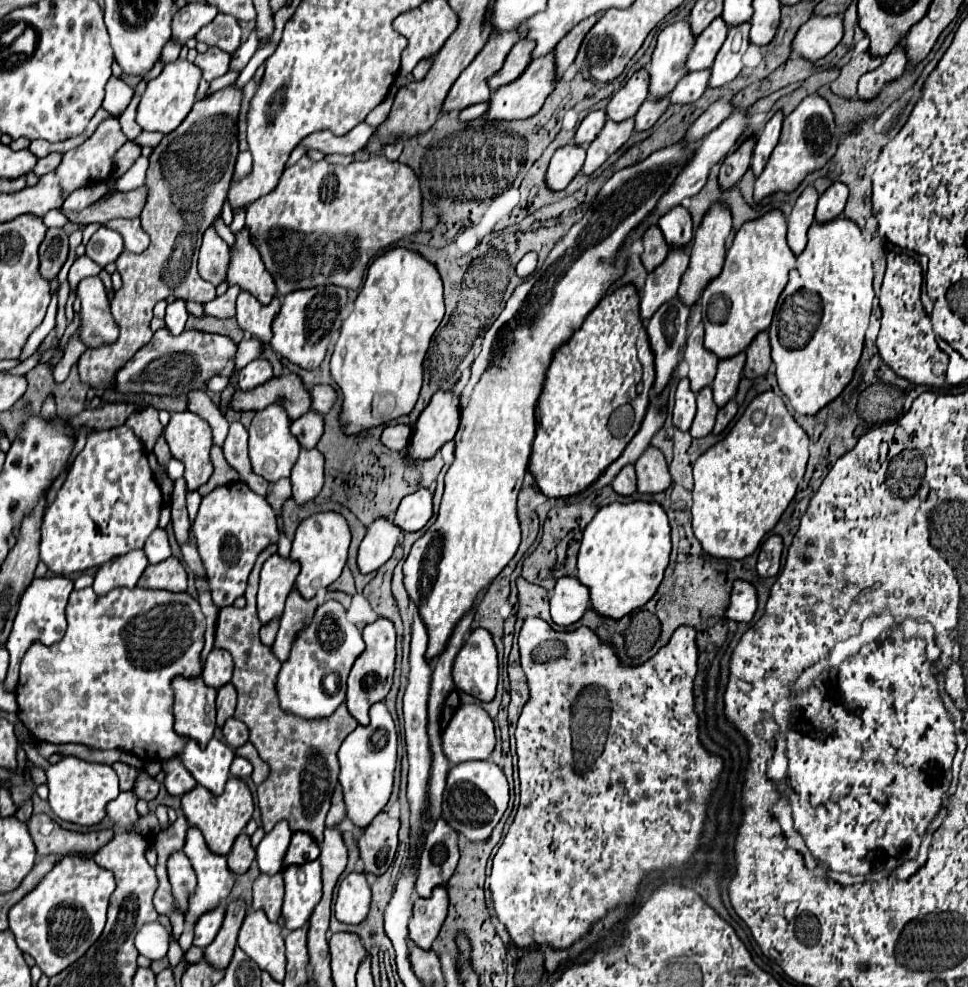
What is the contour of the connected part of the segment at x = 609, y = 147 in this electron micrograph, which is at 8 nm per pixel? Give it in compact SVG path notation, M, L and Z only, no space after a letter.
M633 119L621 123L607 121L597 139L587 147L587 159L583 163L581 173L583 175L595 173L607 161L609 155L621 149L621 145L631 137L631 133L633 133Z

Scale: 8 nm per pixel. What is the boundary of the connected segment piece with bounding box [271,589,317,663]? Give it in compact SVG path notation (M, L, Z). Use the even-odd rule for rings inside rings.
M295 589L291 591L291 595L287 597L287 603L285 603L285 613L281 617L281 625L279 625L279 633L277 633L277 639L273 643L273 653L275 657L285 663L287 657L289 657L289 651L291 651L291 645L297 637L297 633L311 621L313 613L317 609L317 603L315 599L303 599Z

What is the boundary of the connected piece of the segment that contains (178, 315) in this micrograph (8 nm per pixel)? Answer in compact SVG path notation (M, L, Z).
M177 299L175 303L169 303L167 315L165 315L165 329L169 329L169 333L173 333L173 335L181 335L181 331L185 329L187 317L189 315L185 309L185 301Z

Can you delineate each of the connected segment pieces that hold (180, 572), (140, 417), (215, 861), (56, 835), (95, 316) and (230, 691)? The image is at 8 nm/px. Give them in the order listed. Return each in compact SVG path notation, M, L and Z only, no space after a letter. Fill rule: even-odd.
M169 557L157 565L149 565L137 585L143 589L165 589L171 593L181 593L187 589L187 573L179 559Z
M143 407L139 409L137 413L133 413L127 423L127 427L131 427L137 437L143 441L145 449L151 453L157 437L161 437L163 433L163 425L159 423L159 417L157 417L157 409L155 407Z
M189 827L189 831L187 831L187 841L185 841L183 853L189 857L189 861L191 861L193 869L195 869L195 875L197 875L197 887L195 887L195 893L189 895L189 909L187 909L187 913L185 913L185 923L195 925L201 915L205 915L205 913L217 909L219 903L221 903L223 899L227 899L227 895L229 895L231 889L233 889L235 875L229 871L227 859L221 857L221 855L211 853L211 851L205 847L203 835L201 835L197 829L193 829L193 827Z
M31 815L27 821L29 835L33 837L35 851L39 857L45 855L67 855L73 851L95 853L101 845L107 845L113 839L113 831L91 831L91 833L73 833L61 829L53 819L47 815Z
M87 277L77 287L77 297L81 299L81 325L79 339L87 349L97 349L117 341L117 323L105 303L105 287L99 277Z
M231 683L223 685L217 691L217 727L221 729L221 725L225 725L225 721L229 717L233 717L235 713L235 703L237 703L237 691Z

